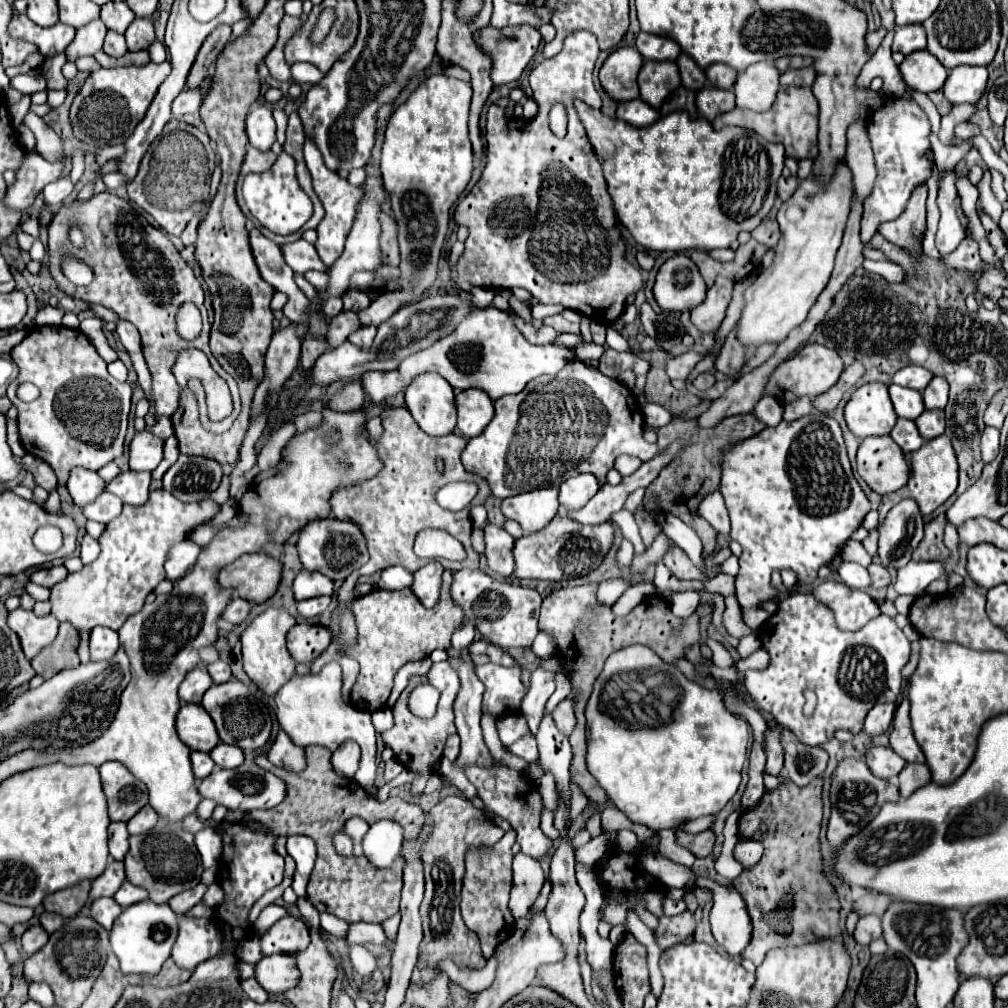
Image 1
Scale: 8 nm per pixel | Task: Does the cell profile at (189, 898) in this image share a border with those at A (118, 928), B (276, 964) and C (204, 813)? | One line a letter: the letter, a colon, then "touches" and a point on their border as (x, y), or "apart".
A: touches (172, 908)
B: apart
C: apart

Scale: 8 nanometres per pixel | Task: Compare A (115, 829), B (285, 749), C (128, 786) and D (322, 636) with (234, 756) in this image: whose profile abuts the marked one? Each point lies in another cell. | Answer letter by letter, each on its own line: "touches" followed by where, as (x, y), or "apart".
A: apart
B: apart
C: apart
D: apart

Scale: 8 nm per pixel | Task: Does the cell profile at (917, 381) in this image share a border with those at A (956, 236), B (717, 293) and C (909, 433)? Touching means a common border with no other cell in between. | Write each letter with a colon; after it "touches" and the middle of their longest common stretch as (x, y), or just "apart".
A: apart
B: apart
C: apart

